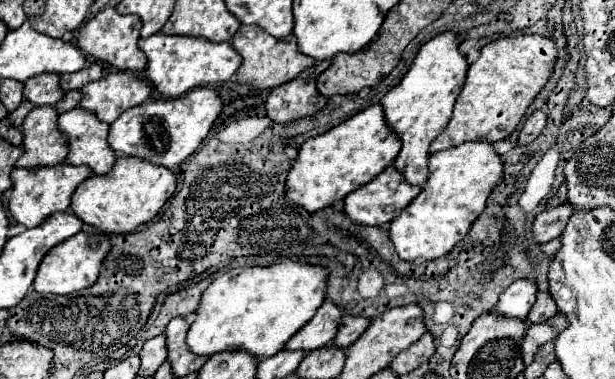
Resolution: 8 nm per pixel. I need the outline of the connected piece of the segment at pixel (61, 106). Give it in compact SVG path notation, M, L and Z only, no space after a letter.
M71 90L71 92L67 92L57 104L55 104L55 108L57 108L57 112L59 114L63 114L63 112L69 112L69 110L73 110L77 104L79 104L79 90Z

